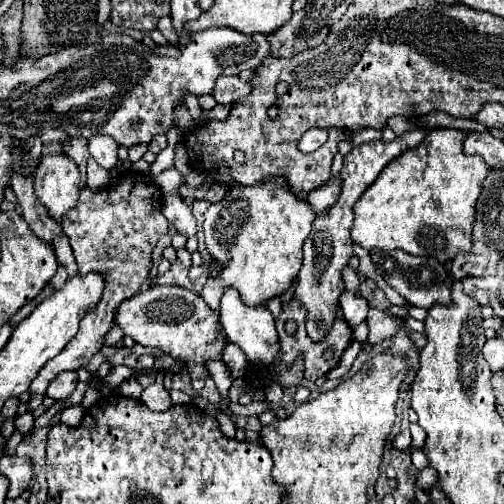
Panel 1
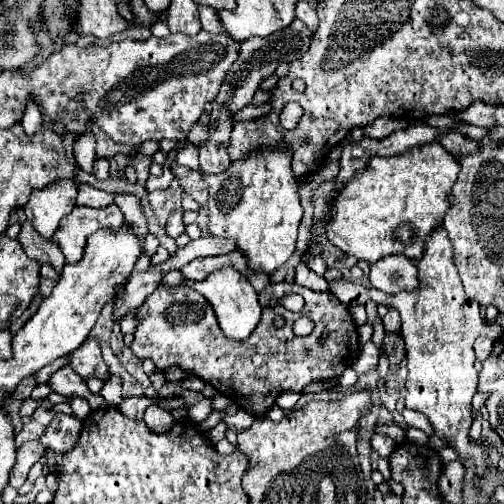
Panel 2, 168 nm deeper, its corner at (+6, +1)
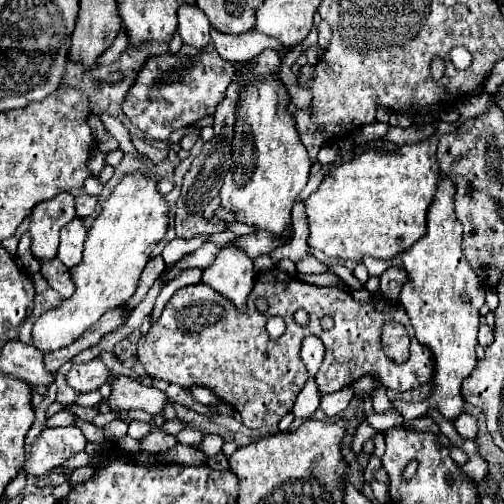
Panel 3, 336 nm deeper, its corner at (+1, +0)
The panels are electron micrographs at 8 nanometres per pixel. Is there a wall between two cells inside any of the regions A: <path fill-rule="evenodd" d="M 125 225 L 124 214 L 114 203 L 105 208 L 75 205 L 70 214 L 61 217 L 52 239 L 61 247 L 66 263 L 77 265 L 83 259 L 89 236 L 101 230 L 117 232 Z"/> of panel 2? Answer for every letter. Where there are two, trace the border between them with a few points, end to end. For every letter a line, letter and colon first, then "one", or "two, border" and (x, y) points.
A: one

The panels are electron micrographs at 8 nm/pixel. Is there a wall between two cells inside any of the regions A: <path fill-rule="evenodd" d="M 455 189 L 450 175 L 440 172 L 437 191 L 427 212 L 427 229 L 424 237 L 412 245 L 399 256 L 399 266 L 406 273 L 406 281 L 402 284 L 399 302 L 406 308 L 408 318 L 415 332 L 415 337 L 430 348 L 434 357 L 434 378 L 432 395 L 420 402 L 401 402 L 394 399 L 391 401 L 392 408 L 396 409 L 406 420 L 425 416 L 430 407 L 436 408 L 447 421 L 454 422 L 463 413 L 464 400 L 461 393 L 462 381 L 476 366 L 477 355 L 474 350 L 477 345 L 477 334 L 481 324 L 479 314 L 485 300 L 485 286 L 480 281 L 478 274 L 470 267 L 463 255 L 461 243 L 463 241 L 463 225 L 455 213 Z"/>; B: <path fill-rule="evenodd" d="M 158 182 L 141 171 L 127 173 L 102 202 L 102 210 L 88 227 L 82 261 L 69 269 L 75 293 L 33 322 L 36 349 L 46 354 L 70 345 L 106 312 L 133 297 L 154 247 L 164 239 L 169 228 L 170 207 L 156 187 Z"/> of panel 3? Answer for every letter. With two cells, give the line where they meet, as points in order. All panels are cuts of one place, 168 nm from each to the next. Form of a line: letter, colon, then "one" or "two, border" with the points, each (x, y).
A: one
B: one

